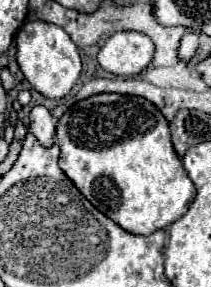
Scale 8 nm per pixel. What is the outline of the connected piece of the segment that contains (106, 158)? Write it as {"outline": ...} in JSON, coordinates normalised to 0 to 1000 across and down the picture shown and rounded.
{"outline":[[[450,328],[355,355],[270,425],[261,495],[289,516],[280,585],[346,627],[365,662],[498,753],[621,815],[725,815],[858,760],[924,697],[924,648],[858,551],[829,537],[801,432],[735,362],[659,334]]]}

